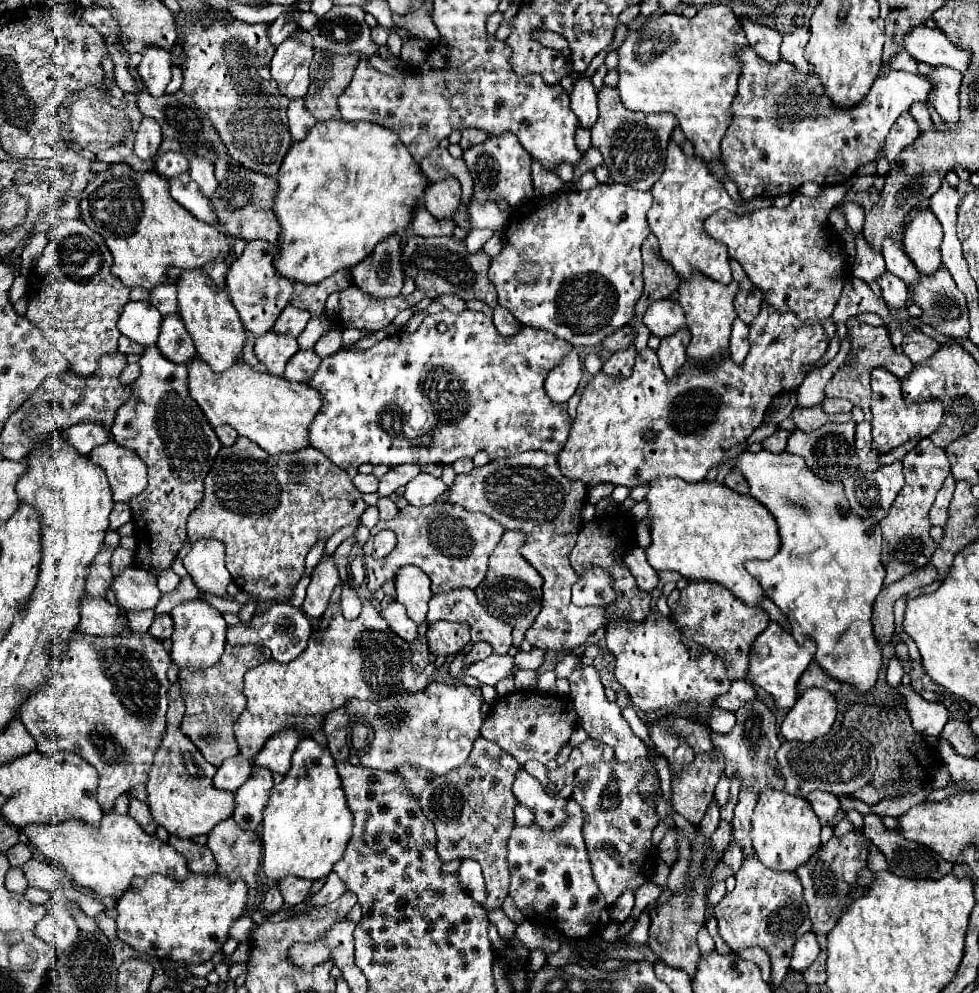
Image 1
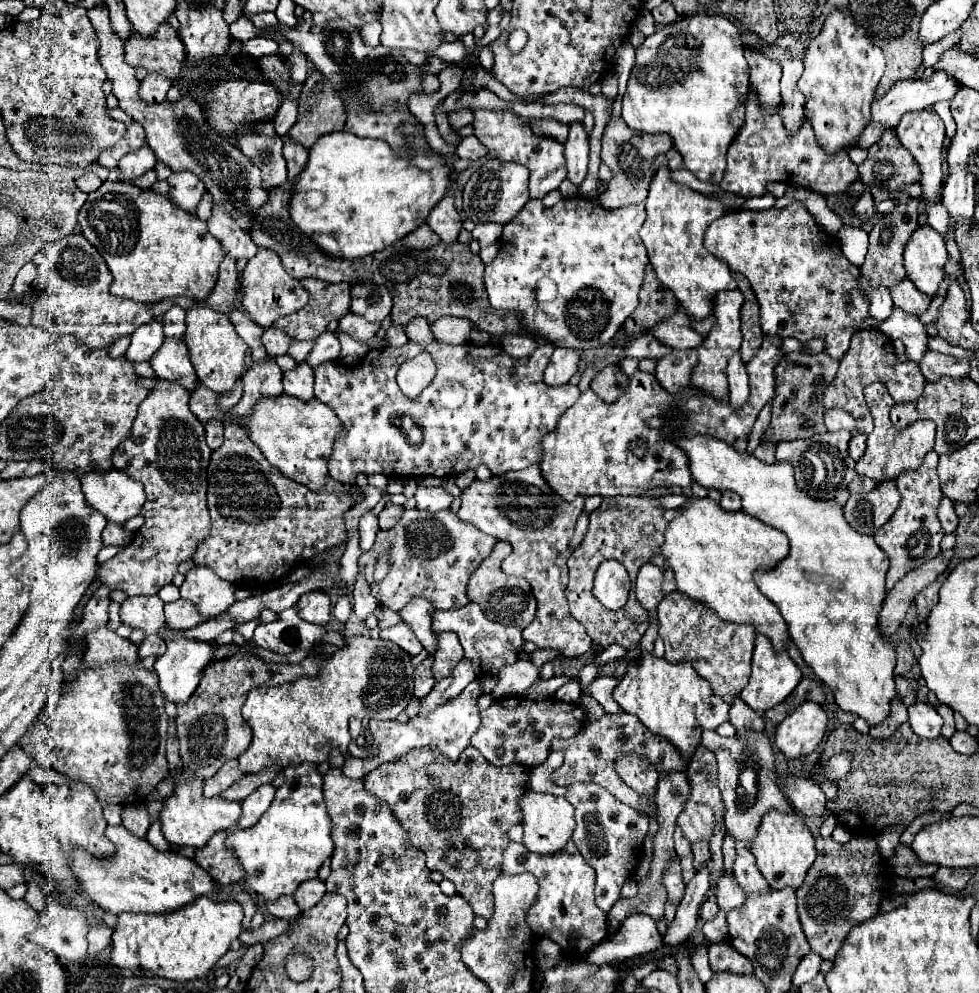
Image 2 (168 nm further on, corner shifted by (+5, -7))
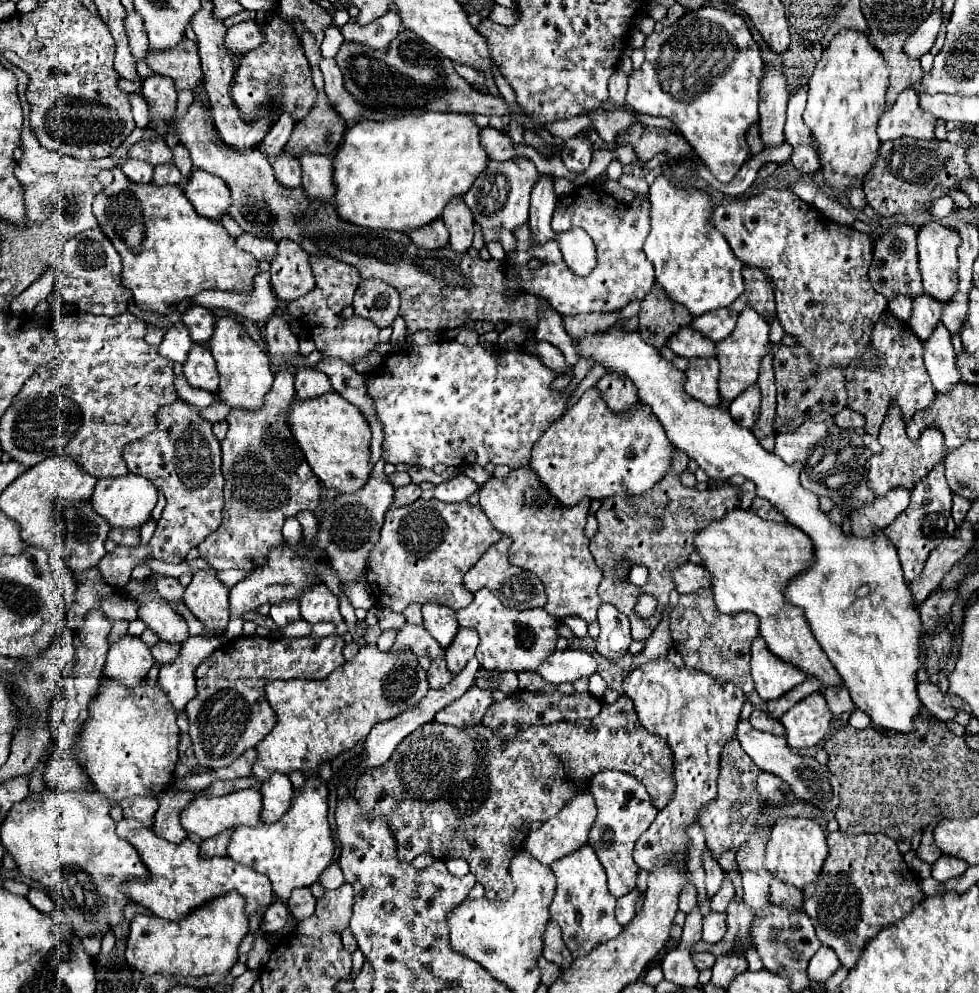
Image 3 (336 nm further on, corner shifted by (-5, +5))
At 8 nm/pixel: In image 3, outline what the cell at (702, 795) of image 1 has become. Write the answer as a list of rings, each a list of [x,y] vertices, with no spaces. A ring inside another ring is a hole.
[[[731,740],[725,744],[723,752],[721,752],[721,774],[719,774],[719,796],[707,804],[707,808],[703,808],[703,812],[699,812],[699,824],[703,826],[705,830],[705,838],[707,838],[707,848],[711,850],[711,856],[715,860],[721,858],[723,852],[727,850],[733,850],[733,852],[739,852],[747,840],[763,826],[769,826],[773,828],[773,824],[779,820],[779,818],[785,818],[785,816],[801,816],[801,818],[821,818],[823,816],[823,810],[811,806],[811,804],[805,804],[803,800],[799,802],[793,802],[789,806],[781,806],[781,808],[771,808],[769,810],[769,816],[765,816],[765,804],[761,802],[759,798],[759,792],[755,790],[755,780],[759,776],[759,766],[755,766],[755,762],[743,752],[739,740]]]

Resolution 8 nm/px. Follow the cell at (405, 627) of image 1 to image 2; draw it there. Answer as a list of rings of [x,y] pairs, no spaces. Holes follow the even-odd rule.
[[[405,622],[395,624],[395,626],[389,626],[389,628],[383,628],[379,636],[381,636],[383,640],[391,640],[391,642],[395,642],[397,646],[401,646],[401,648],[403,648],[405,652],[409,652],[411,656],[415,656],[415,654],[419,654],[419,652],[423,650],[421,642],[413,636],[411,628],[409,628]]]

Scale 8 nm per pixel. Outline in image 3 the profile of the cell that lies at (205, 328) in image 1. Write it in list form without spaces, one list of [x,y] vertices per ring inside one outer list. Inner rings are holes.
[[[217,318],[215,322],[215,336],[211,336],[209,350],[217,362],[217,370],[221,376],[221,390],[219,398],[229,408],[243,408],[243,410],[259,410],[263,406],[265,394],[269,394],[273,384],[271,360],[269,356],[247,336],[245,328],[235,322],[233,318]]]

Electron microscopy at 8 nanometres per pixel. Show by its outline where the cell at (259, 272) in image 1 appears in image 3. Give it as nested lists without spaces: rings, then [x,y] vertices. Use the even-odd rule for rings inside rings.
[[[293,240],[277,242],[279,252],[271,260],[271,284],[279,300],[297,300],[315,288],[309,254]]]

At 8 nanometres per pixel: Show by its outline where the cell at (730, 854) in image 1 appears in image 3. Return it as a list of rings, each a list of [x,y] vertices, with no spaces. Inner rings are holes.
[[[733,900],[729,904],[729,910],[727,910],[727,932],[723,936],[721,942],[713,944],[709,948],[711,954],[715,954],[717,958],[719,956],[725,956],[733,950],[735,942],[745,938],[749,934],[749,928],[753,924],[753,916],[751,916],[751,908],[747,908],[743,904],[743,900]]]

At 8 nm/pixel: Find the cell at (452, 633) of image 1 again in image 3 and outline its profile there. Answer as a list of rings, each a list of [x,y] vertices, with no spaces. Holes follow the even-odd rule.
[[[461,628],[451,646],[447,648],[447,668],[451,674],[459,674],[465,664],[475,656],[475,648],[479,644],[479,636],[473,628]]]

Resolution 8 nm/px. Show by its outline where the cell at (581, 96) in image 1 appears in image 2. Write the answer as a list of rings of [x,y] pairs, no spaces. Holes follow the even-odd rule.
[[[583,122],[569,124],[569,138],[565,142],[565,158],[569,168],[567,178],[575,186],[581,186],[587,174],[587,162],[589,162],[589,136],[585,132]]]

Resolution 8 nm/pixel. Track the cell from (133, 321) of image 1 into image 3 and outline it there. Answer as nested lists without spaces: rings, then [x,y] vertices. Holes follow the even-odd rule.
[[[177,324],[173,328],[169,328],[165,332],[165,338],[159,346],[159,354],[177,362],[177,364],[185,364],[187,362],[187,354],[191,352],[193,340],[189,336],[189,330],[185,324]]]

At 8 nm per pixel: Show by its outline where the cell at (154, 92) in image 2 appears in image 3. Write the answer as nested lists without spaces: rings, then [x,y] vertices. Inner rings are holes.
[[[159,74],[145,78],[141,94],[149,106],[149,120],[171,122],[175,118],[177,90],[171,78],[165,78]]]

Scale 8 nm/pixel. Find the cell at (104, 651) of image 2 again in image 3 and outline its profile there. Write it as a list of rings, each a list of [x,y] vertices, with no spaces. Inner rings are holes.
[[[125,636],[111,644],[105,664],[105,676],[125,686],[137,686],[153,666],[153,656],[141,638]]]

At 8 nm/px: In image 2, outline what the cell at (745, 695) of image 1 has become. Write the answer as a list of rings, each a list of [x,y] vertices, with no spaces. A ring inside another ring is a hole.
[[[739,696],[731,704],[729,722],[737,728],[737,734],[745,734],[745,730],[749,730],[749,728],[763,730],[763,724],[765,724],[765,720],[753,708],[749,708]]]

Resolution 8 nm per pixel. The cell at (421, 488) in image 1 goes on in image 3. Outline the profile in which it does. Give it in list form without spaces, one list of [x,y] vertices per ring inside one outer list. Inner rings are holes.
[[[461,474],[457,478],[451,478],[451,480],[435,486],[435,498],[441,502],[465,502],[477,490],[479,490],[479,486],[471,478]]]

